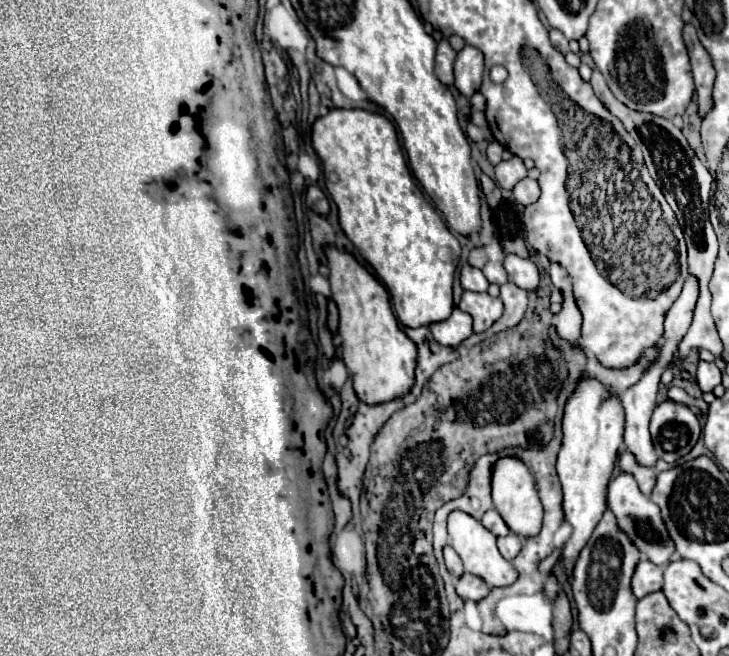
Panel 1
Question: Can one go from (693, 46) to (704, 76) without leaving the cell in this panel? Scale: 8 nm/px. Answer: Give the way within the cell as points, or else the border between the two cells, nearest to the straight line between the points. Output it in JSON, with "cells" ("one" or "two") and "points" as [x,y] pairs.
{"cells":"one","points":[[706,62]]}

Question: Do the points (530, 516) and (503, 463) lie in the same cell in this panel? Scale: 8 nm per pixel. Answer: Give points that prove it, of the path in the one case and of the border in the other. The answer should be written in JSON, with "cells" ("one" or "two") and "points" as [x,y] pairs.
{"cells":"one","points":[[526,512]]}

